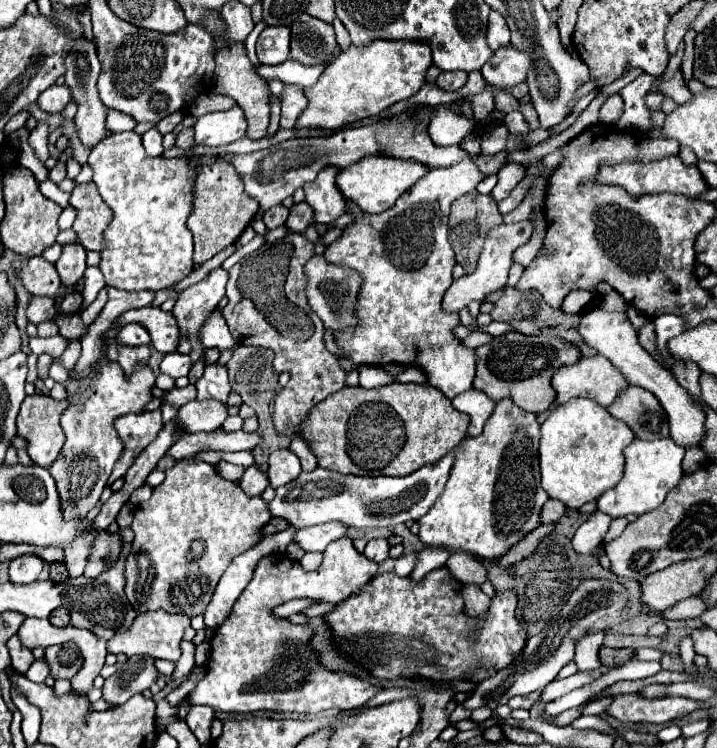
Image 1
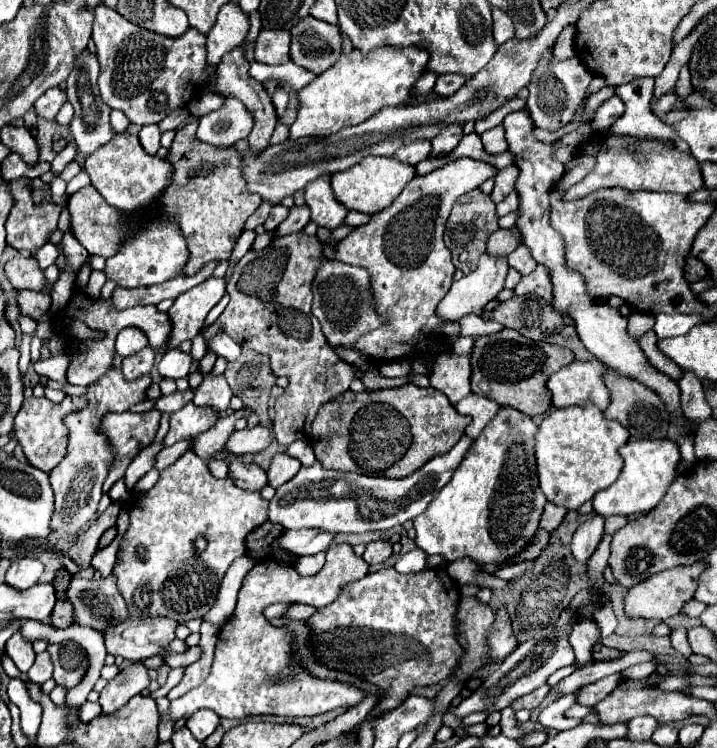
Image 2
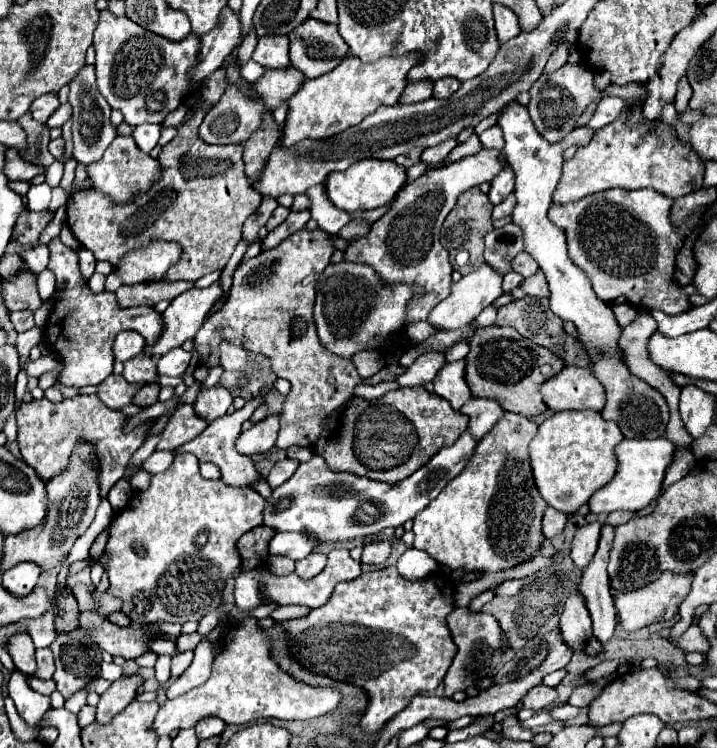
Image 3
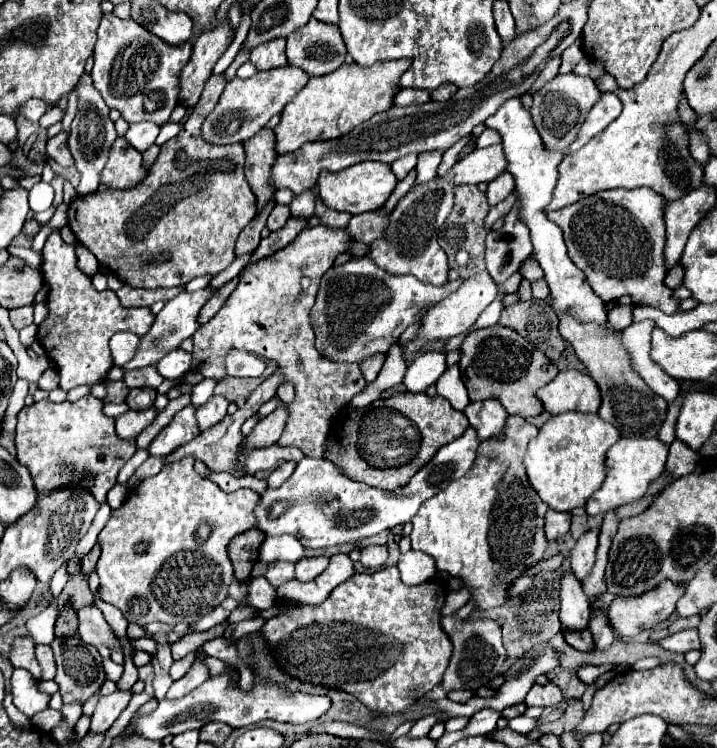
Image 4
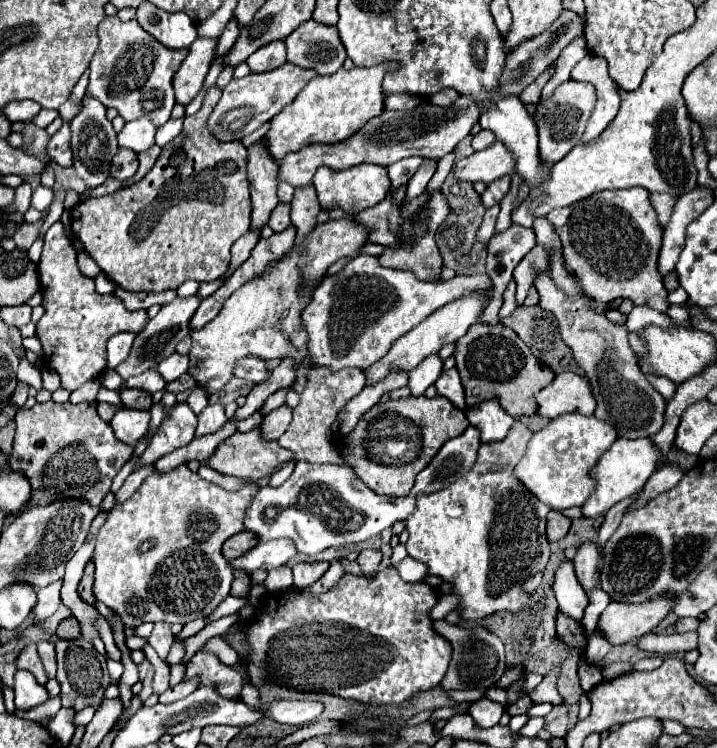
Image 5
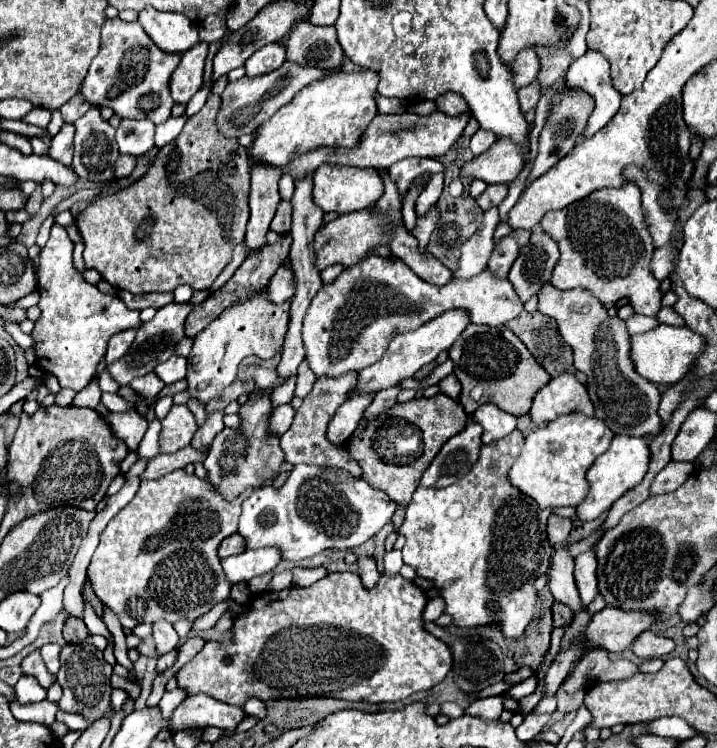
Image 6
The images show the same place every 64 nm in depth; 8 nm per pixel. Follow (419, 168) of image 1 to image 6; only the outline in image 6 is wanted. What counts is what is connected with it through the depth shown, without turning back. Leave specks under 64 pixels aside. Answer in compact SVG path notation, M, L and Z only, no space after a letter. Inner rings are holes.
M322 164L314 172L314 202L324 212L358 212L364 208L374 206L380 200L380 194L384 194L384 178L376 168L350 168L350 166L330 166Z

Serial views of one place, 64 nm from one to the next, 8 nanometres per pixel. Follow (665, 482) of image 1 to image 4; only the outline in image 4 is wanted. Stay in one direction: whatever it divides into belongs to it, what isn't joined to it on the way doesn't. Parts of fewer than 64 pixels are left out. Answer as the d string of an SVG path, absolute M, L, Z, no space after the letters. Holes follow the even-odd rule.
M620 438L610 450L608 450L608 476L596 494L586 502L586 512L590 516L606 514L610 510L616 510L620 506L640 502L650 484L658 480L664 472L666 458L668 458L668 444L660 444L658 438Z

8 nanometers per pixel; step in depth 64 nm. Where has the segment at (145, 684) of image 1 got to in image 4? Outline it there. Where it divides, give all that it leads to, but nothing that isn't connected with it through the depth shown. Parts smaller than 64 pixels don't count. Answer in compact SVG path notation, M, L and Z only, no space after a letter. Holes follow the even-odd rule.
M116 688L108 696L100 696L100 702L92 716L90 732L106 732L120 716L120 712L128 706L130 698L132 698L132 690L120 690L120 688Z

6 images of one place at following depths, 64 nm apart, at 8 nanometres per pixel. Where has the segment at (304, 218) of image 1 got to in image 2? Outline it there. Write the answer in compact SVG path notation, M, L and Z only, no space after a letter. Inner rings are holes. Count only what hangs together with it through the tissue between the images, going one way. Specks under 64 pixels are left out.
M306 204L304 206L292 206L290 216L280 224L280 228L276 230L276 236L302 232L308 222L310 222L310 208Z

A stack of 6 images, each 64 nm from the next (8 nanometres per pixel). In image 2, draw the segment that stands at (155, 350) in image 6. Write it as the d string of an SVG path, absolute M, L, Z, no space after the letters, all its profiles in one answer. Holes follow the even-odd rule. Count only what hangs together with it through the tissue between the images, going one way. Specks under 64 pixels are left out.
M210 278L182 296L178 296L168 310L168 316L172 320L172 340L168 342L168 348L178 348L180 342L192 340L200 328L204 326L206 314L220 302L220 298L226 292L226 280L224 278Z

